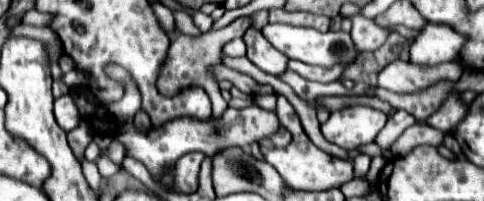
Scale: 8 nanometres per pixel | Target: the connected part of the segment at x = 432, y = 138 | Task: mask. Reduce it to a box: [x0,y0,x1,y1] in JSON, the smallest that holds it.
[391,123,445,157]

